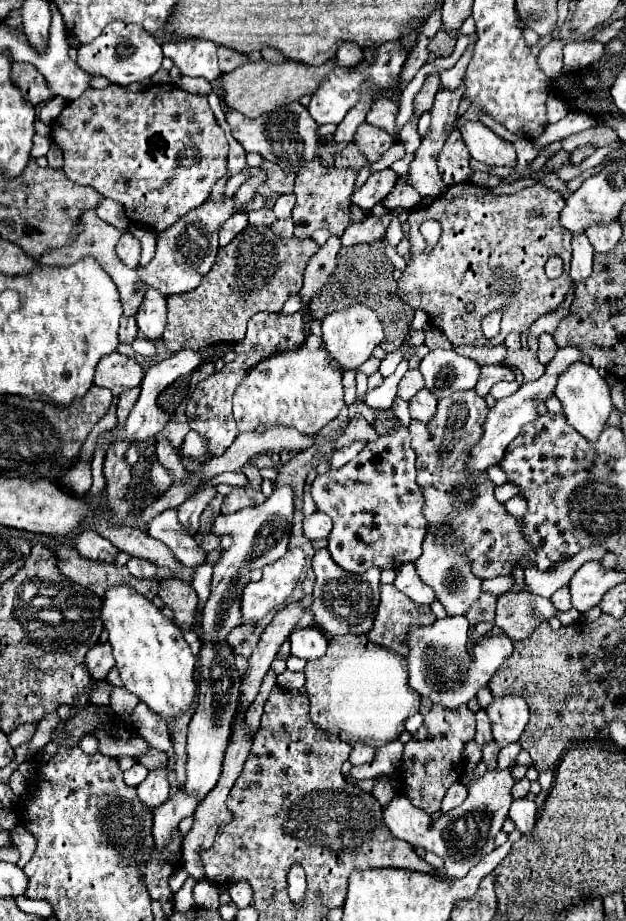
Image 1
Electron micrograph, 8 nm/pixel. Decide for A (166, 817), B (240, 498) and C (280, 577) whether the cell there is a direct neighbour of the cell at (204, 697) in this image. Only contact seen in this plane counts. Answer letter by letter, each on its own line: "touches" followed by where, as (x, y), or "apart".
A: touches (190, 794)
B: touches (243, 508)
C: touches (240, 602)

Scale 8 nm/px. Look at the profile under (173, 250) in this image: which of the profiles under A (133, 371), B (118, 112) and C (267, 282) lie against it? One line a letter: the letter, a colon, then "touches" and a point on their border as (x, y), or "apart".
A: apart
B: touches (183, 216)
C: touches (201, 278)

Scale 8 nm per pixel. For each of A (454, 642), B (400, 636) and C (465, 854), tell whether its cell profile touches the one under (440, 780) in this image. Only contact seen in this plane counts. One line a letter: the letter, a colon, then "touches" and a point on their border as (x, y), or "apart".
A: touches (448, 707)
B: apart
C: touches (425, 811)

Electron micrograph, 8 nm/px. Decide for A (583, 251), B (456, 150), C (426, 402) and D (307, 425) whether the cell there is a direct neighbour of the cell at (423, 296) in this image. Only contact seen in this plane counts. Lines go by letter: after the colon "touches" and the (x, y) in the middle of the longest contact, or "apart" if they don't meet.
A: touches (570, 261)
B: touches (458, 183)
C: apart
D: apart

